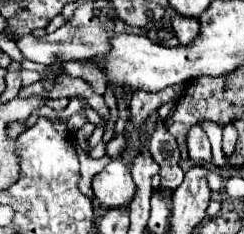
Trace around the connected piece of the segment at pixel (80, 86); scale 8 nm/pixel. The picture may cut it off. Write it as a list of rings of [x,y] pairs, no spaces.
[[[62,76],[62,80],[54,80],[54,84],[30,84],[30,86],[22,86],[18,96],[46,96],[46,98],[72,98],[72,96],[84,96],[90,106],[100,114],[100,118],[106,122],[110,118],[108,110],[104,108],[104,100],[102,96],[94,94],[94,90],[90,88],[88,82],[80,80],[80,78],[70,78],[70,76]]]

